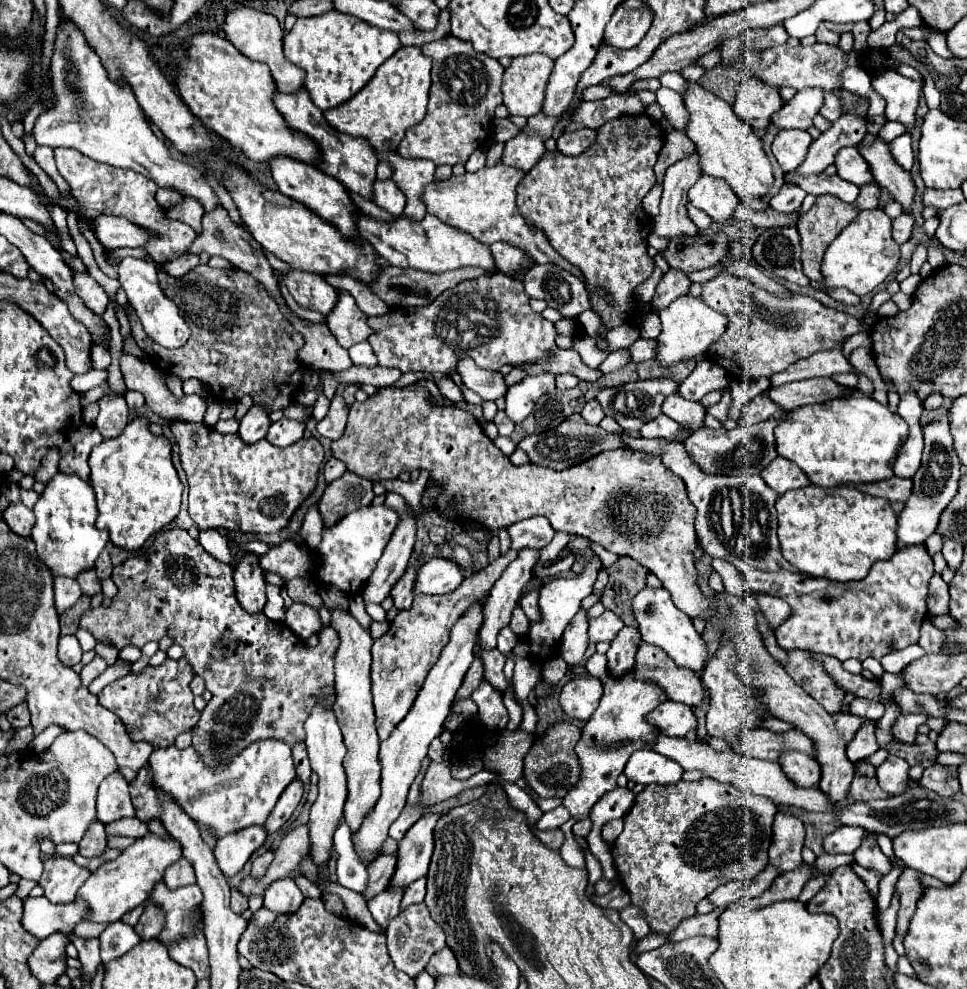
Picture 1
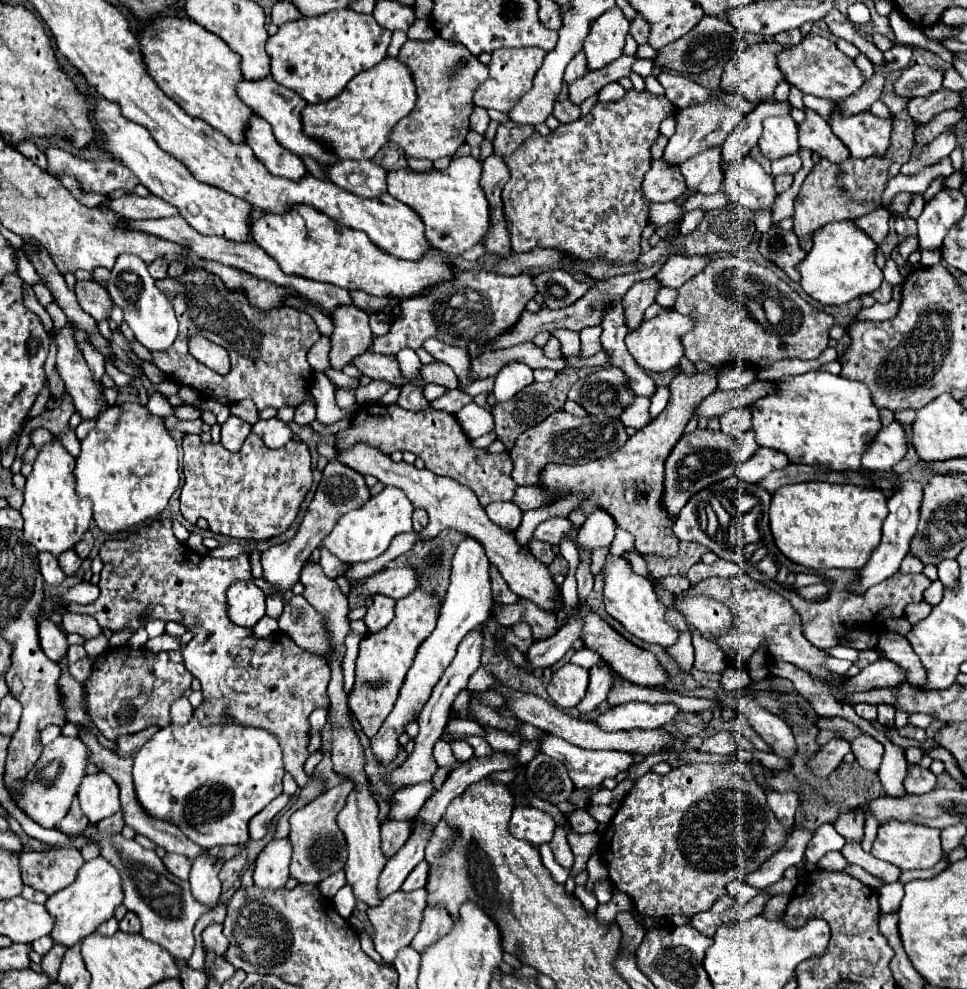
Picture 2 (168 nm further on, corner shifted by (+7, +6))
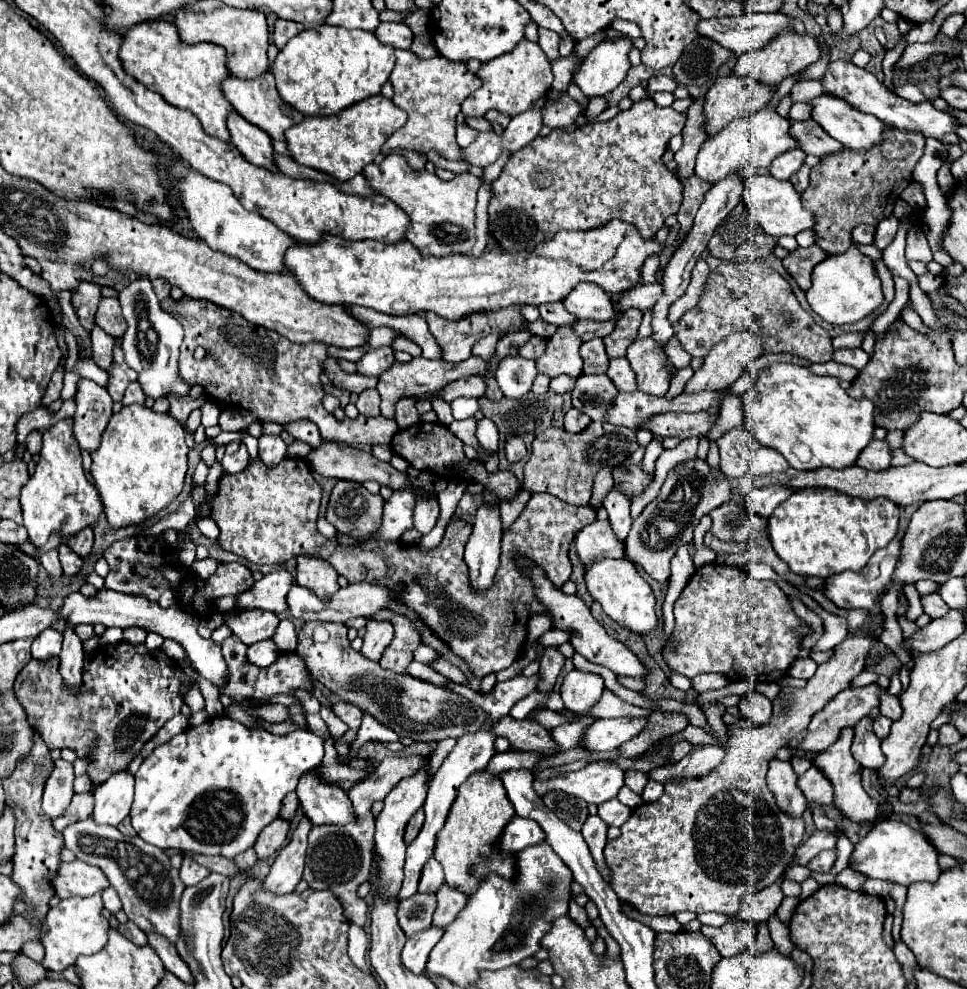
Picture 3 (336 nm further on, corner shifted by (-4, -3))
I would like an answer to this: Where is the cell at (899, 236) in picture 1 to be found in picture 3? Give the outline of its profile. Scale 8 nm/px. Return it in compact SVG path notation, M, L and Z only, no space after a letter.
M857 225L853 229L853 241L861 243L861 245L873 245L875 239L875 227L871 225Z

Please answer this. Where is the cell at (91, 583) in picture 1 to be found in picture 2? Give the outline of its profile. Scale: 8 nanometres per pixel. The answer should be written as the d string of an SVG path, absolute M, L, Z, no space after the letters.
M66 550L58 556L58 562L60 562L60 568L66 576L74 576L74 572L80 568L82 560L78 558L78 554L74 550Z

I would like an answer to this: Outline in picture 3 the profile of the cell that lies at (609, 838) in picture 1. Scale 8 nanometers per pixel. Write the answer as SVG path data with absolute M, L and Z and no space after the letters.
M611 799L611 801L605 801L603 805L599 805L599 817L607 823L607 825L613 825L613 827L621 827L631 815L631 809L623 803L619 803L617 799Z

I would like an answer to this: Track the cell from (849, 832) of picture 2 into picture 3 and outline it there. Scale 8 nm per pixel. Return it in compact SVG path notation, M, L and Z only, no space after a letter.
M843 729L837 743L833 743L827 751L823 751L813 761L813 765L817 765L833 783L835 789L833 803L851 823L873 823L877 819L877 801L873 801L861 785L861 765L851 755L851 741L853 741L853 729Z

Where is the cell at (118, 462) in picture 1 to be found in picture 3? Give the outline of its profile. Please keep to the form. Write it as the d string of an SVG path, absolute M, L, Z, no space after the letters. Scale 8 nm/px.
M129 405L113 413L99 449L91 453L91 477L101 495L109 525L113 529L141 525L163 511L183 489L187 451L185 431L171 415L155 413L145 405Z

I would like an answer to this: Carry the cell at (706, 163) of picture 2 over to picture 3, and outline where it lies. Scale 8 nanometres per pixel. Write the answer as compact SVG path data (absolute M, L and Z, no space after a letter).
M761 109L757 113L749 113L745 117L735 119L731 125L727 125L721 133L715 137L709 137L697 155L697 165L695 165L695 175L707 183L717 183L741 165L753 165L753 167L769 167L775 157L781 153L787 153L791 149L797 149L799 143L795 137L789 133L791 123L789 119L781 117L777 111L767 111Z

